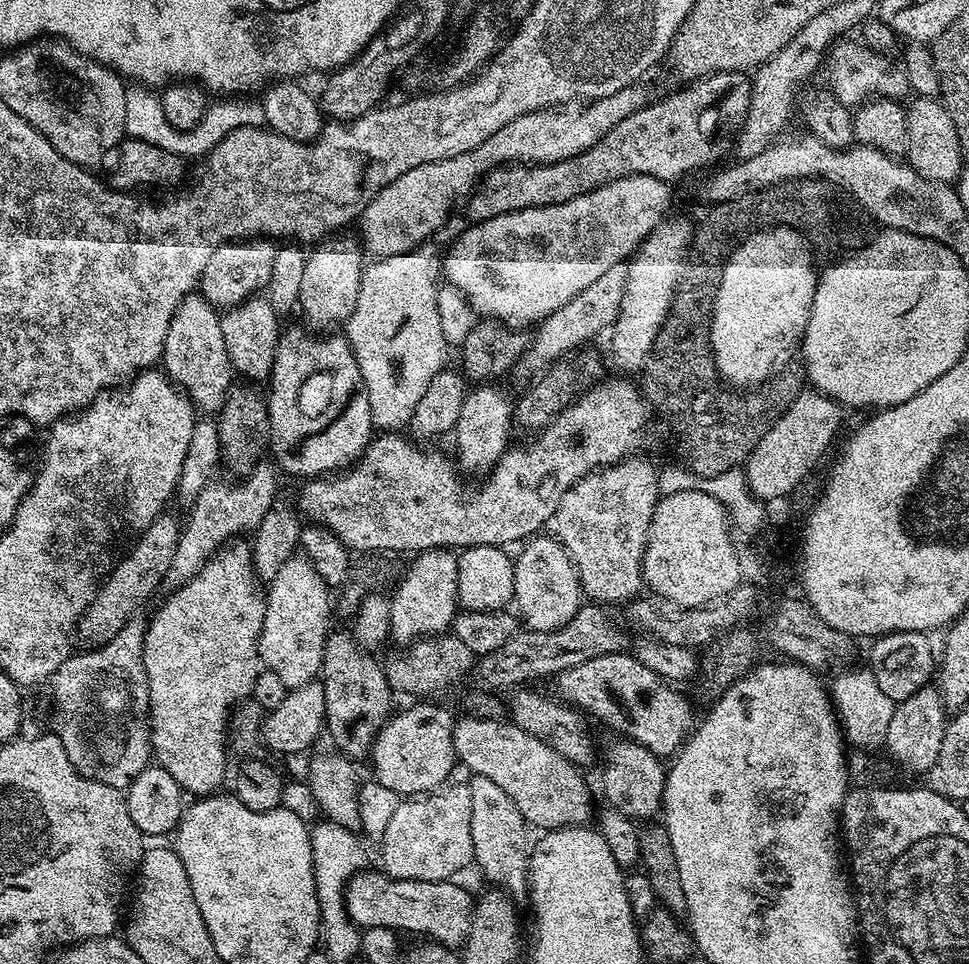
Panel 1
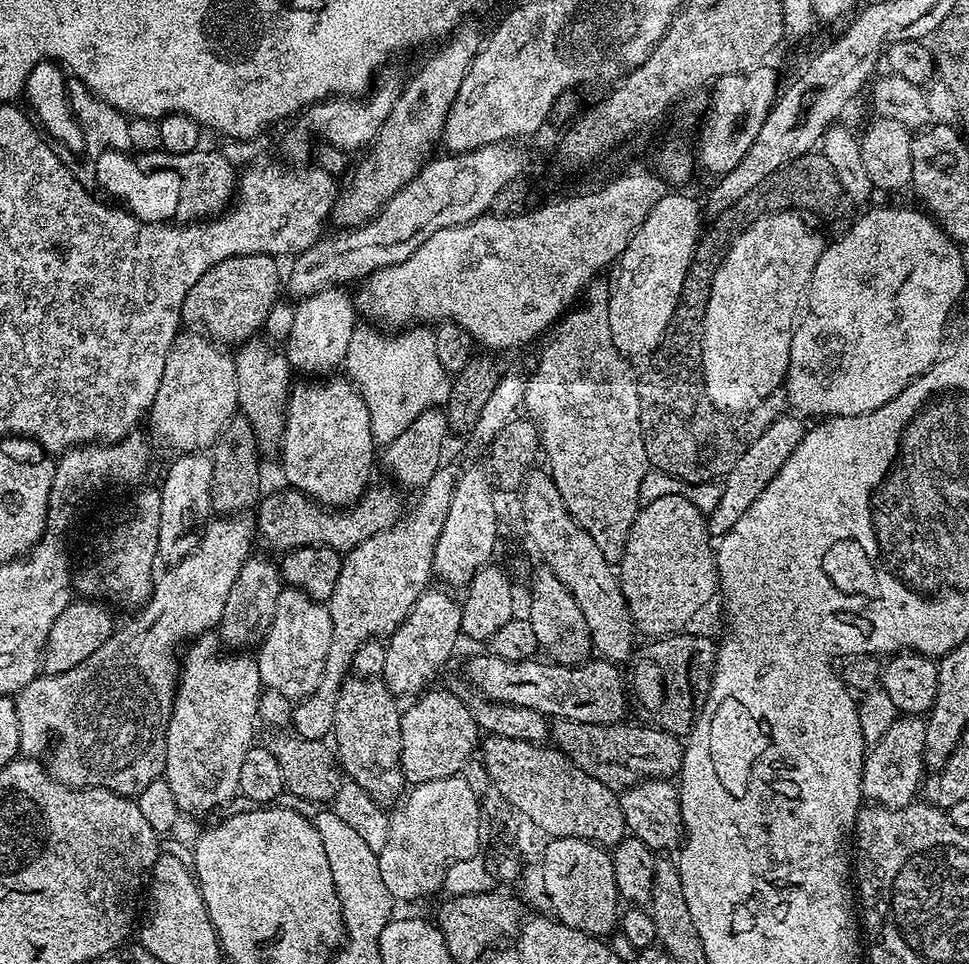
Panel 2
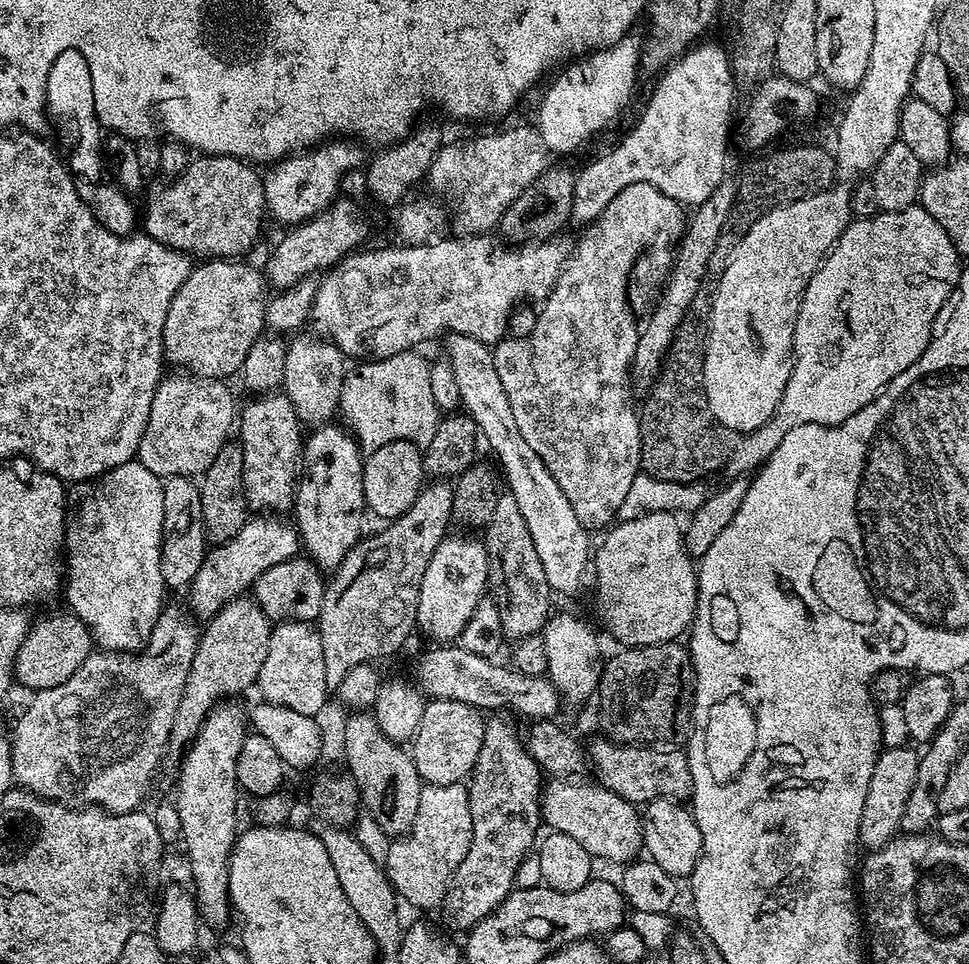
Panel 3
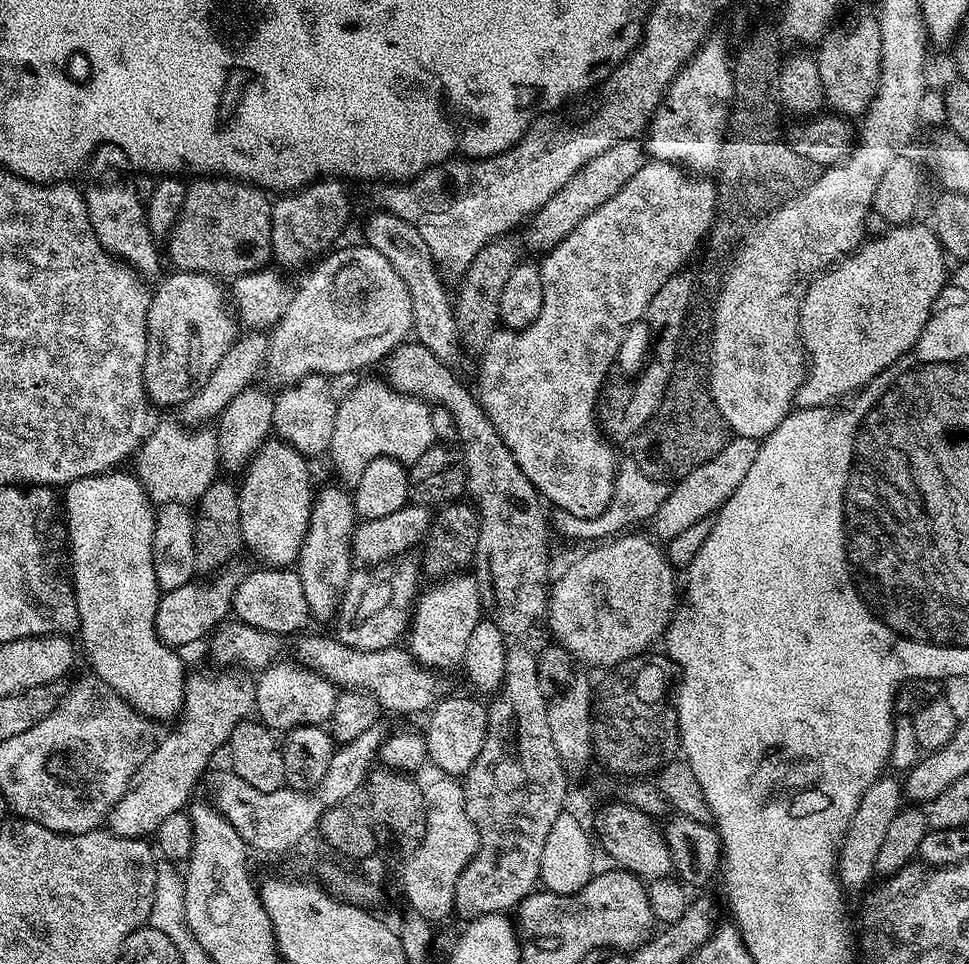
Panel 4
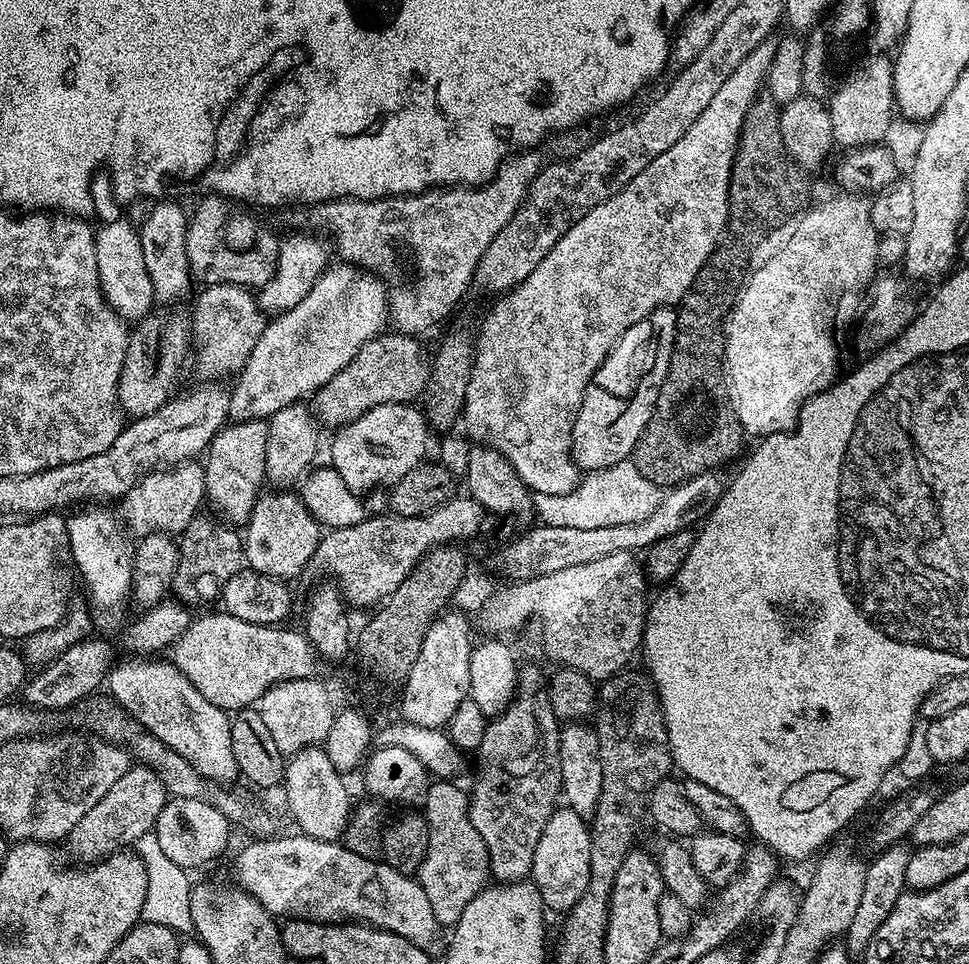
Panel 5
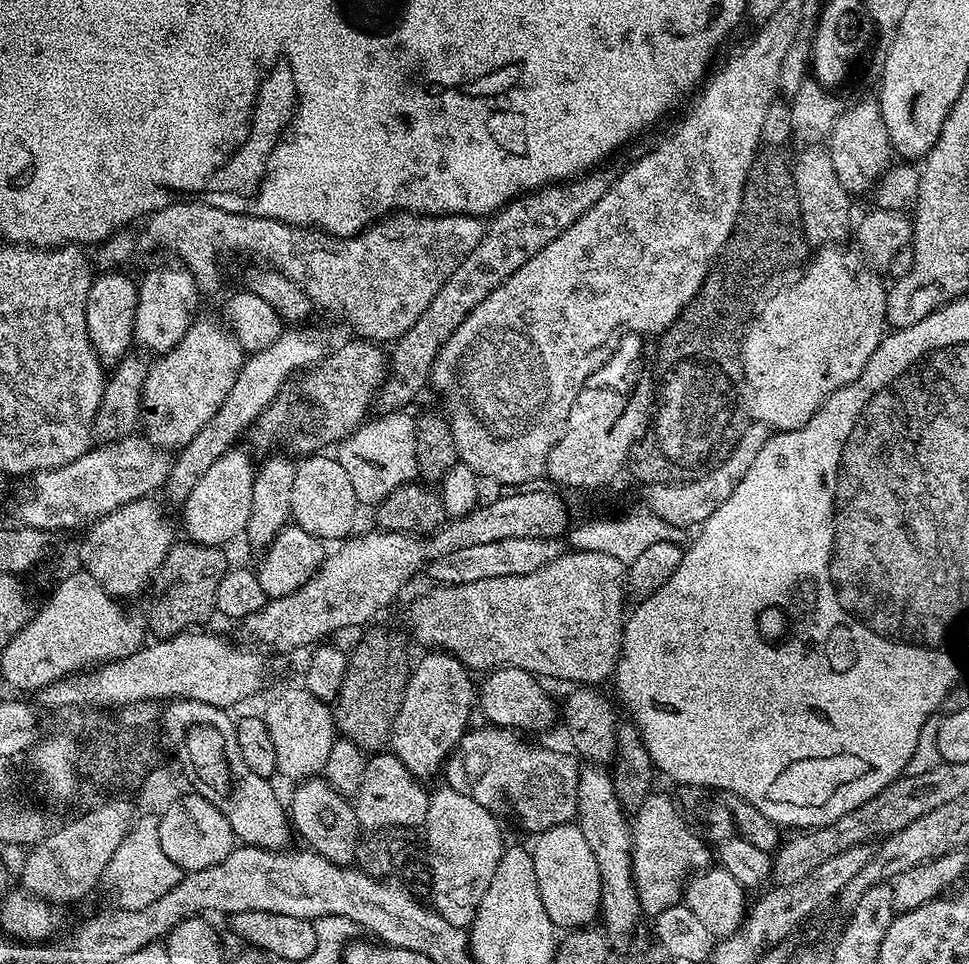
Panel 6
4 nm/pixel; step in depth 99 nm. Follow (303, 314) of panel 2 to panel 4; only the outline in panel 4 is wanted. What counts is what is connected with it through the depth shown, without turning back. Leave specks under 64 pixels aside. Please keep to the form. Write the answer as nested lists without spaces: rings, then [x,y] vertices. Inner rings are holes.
[[[307,376],[297,384],[281,387],[274,396],[274,418],[272,427],[275,435],[284,440],[305,458],[320,456],[329,451],[334,438],[334,414],[338,396],[332,393],[333,381],[326,376]]]

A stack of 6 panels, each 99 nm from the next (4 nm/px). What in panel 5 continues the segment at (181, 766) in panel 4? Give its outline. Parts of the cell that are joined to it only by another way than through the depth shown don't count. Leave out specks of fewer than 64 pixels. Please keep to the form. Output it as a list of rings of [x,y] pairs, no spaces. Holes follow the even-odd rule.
[[[143,766],[129,767],[128,772],[122,774],[122,778],[118,778],[110,790],[106,790],[106,798],[102,798],[102,802],[93,806],[78,822],[78,826],[70,830],[66,837],[69,854],[77,856],[80,862],[95,862],[113,852],[131,849],[142,834],[155,829],[158,814],[162,814],[169,799],[158,772]]]

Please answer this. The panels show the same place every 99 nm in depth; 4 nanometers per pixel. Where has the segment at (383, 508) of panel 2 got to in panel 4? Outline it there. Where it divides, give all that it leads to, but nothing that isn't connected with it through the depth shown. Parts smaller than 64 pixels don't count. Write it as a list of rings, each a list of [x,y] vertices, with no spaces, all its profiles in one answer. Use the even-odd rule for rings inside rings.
[[[225,566],[218,574],[209,575],[204,581],[178,586],[164,592],[156,607],[156,633],[170,649],[184,650],[187,644],[196,644],[200,639],[211,637],[212,633],[229,619],[232,612],[234,590],[243,582],[245,569]]]

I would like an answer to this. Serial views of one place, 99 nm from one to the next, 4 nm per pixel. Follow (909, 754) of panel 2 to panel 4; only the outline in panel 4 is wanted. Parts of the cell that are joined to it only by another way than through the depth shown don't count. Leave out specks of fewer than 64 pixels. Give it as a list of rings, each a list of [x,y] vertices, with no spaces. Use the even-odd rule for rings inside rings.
[[[882,774],[868,787],[866,794],[862,794],[862,802],[858,802],[858,810],[854,818],[850,818],[850,826],[844,835],[840,857],[836,863],[836,874],[845,889],[864,887],[867,889],[873,883],[876,876],[878,850],[886,839],[886,830],[890,827],[890,822],[894,822],[894,818],[901,810],[904,800],[901,781],[888,775]]]

